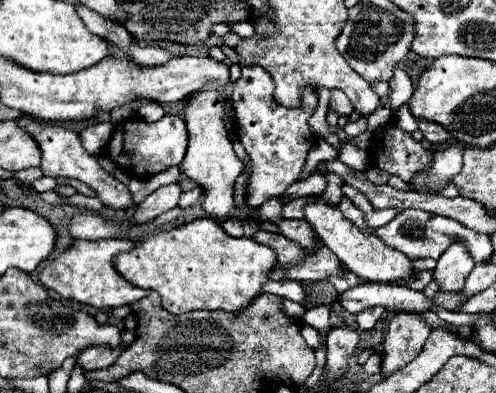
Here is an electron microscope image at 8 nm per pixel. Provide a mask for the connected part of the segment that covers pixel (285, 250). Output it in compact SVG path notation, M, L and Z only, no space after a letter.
M258 230L258 232L252 236L252 240L258 242L258 244L270 246L270 248L278 254L278 262L282 264L282 268L292 266L292 264L298 264L298 262L304 260L304 256L306 256L306 252L304 252L304 248L300 248L300 244L296 244L294 240L290 242L290 240L288 240L286 236L282 236L282 234Z

